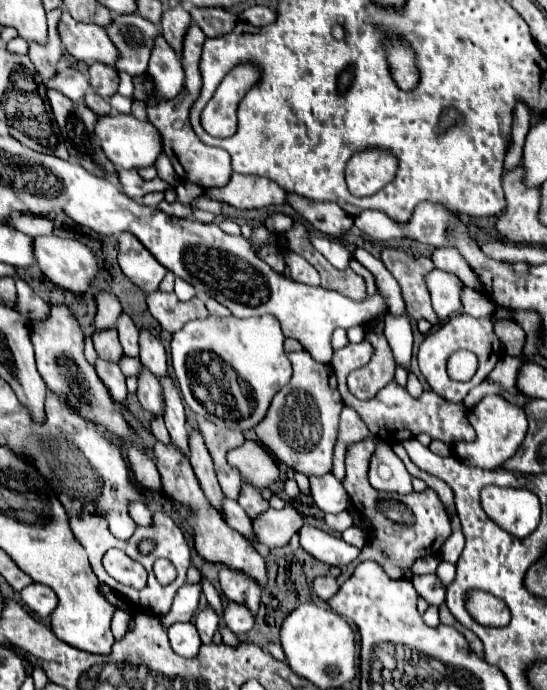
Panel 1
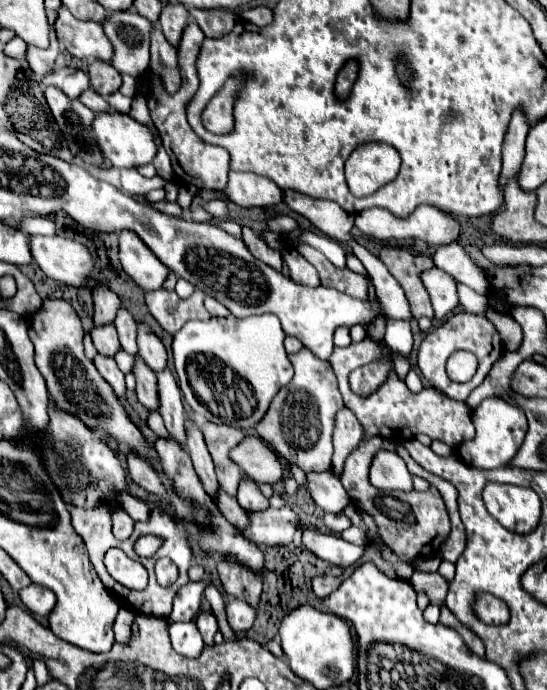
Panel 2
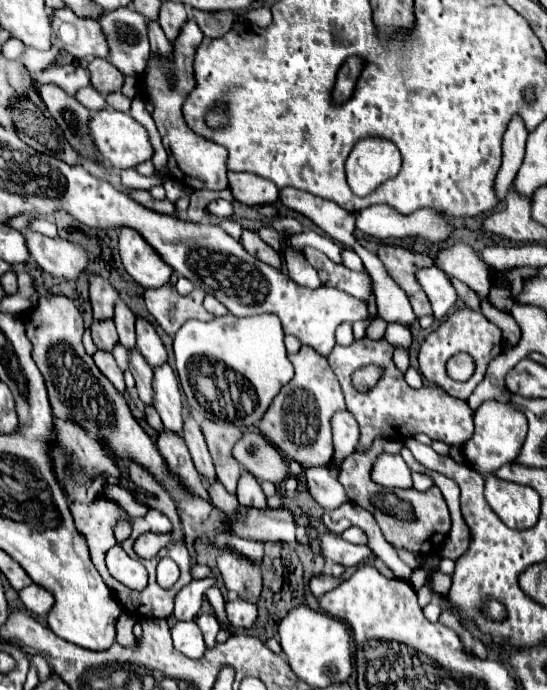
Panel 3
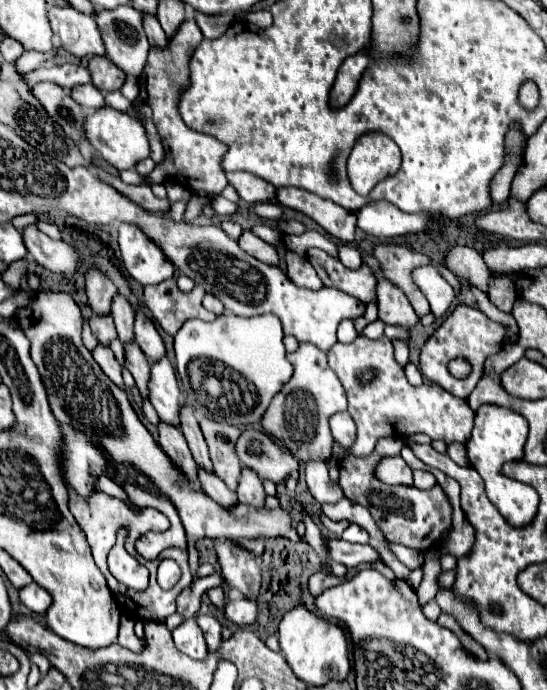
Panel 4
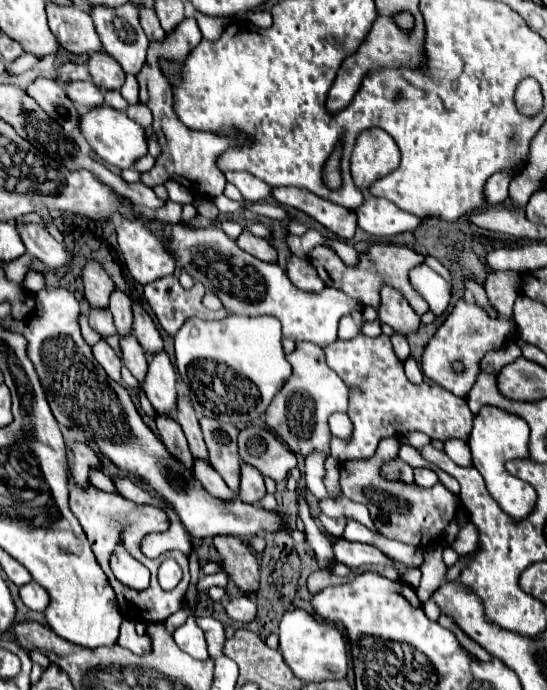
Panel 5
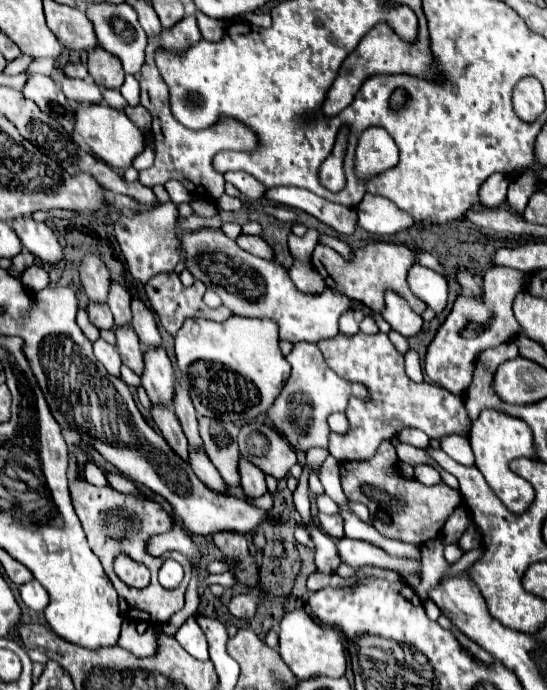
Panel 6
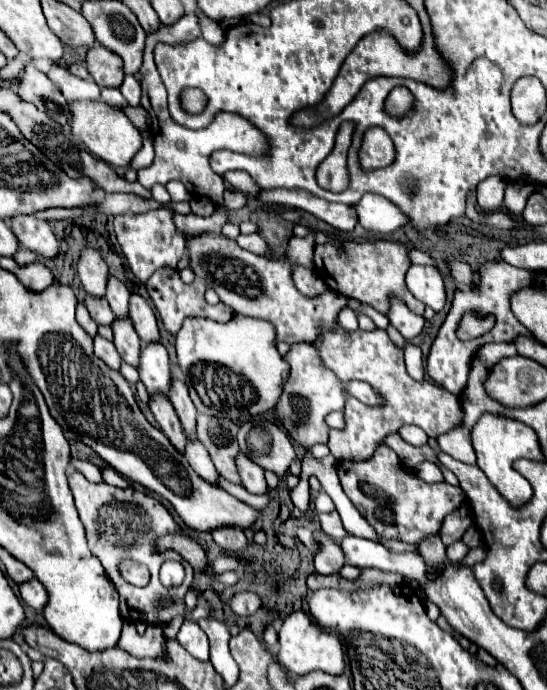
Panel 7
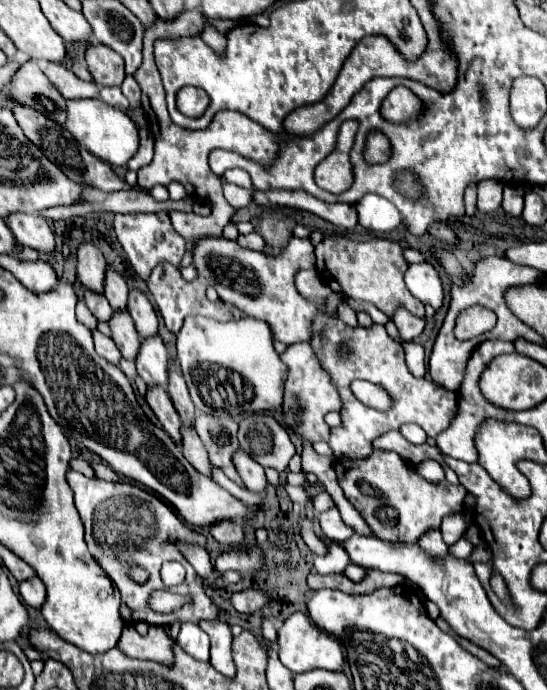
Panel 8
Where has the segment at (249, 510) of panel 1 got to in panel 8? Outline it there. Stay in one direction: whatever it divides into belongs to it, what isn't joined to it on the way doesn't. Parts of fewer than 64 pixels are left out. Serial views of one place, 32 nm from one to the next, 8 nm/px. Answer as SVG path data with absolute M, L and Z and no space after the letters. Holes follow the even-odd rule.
M240 450L234 456L234 464L236 464L236 470L238 470L244 486L250 492L264 492L266 476L264 476L264 468L260 468L260 464L256 464L252 458L244 456L244 452L240 452Z

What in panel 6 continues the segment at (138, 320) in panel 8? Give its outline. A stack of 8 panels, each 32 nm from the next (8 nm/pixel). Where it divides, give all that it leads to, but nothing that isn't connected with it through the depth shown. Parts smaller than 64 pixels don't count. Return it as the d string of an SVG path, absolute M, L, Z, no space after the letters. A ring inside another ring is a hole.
M132 298L132 316L134 316L132 328L134 328L136 336L140 338L142 348L148 350L148 348L162 346L162 338L158 334L154 314L150 312L150 308L146 308L146 304L140 298Z

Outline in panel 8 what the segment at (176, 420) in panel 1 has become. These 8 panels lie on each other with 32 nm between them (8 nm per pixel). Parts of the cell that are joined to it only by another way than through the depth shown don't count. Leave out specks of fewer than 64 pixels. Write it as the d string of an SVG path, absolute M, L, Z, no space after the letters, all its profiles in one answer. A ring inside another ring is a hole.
M154 336L152 340L142 340L140 352L136 358L136 368L140 378L146 382L148 388L162 386L166 388L168 384L168 350L162 344L160 336Z

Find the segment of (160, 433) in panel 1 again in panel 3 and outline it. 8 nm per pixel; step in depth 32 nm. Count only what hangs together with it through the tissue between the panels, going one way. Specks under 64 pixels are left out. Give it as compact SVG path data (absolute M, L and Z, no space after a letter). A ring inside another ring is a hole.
M153 406L145 407L145 418L147 423L157 432L160 433L164 429L159 414Z

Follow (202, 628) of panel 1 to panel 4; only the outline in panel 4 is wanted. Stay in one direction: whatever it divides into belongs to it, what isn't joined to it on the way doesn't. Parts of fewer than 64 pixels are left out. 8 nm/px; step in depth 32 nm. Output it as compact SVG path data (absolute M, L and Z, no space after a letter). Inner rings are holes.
M196 616L196 622L198 622L198 626L200 626L202 632L204 632L208 650L216 650L218 644L222 642L222 640L220 640L220 630L222 630L220 622L218 622L214 616Z

